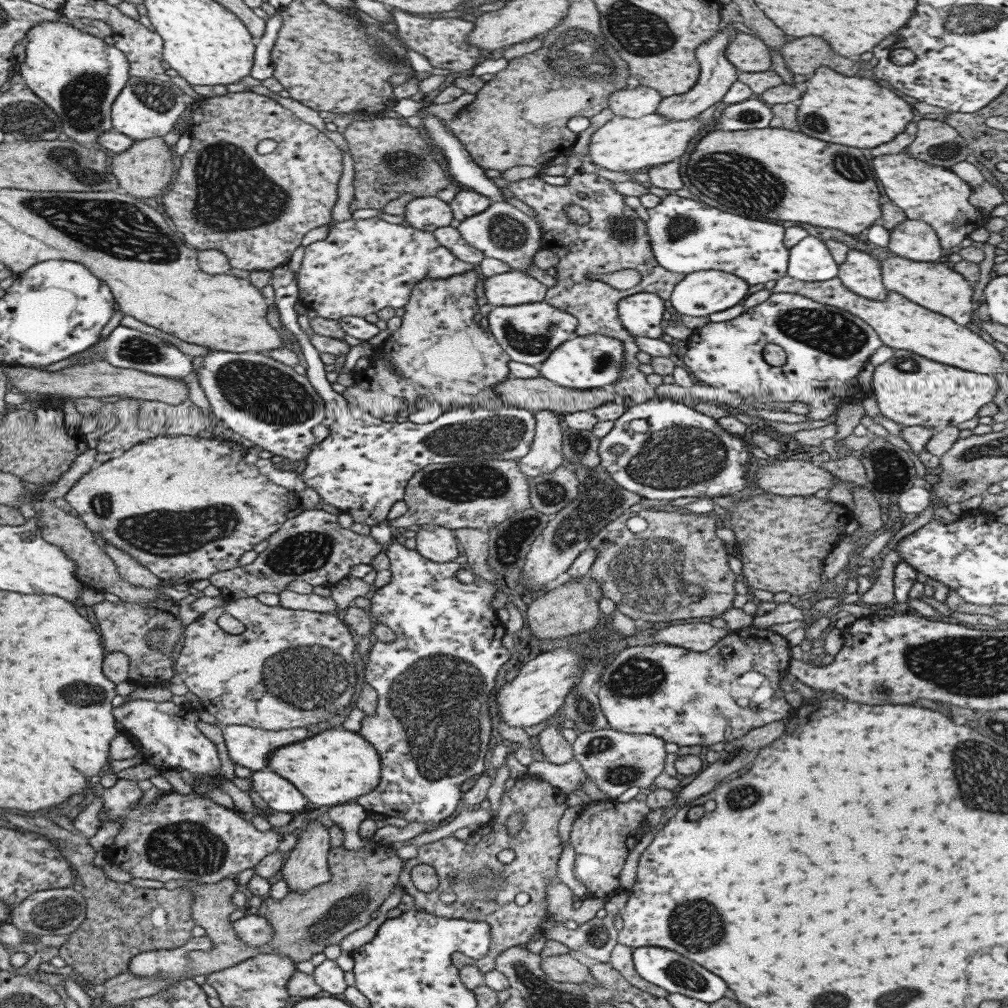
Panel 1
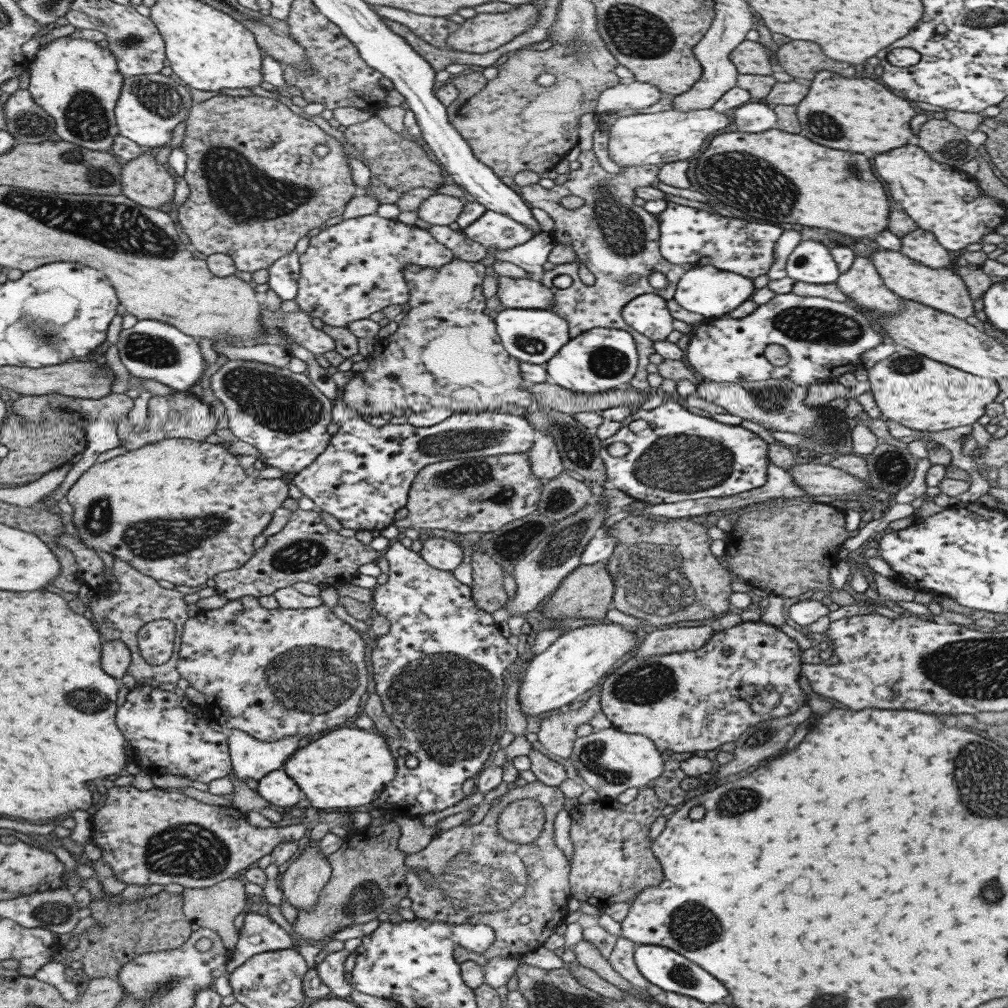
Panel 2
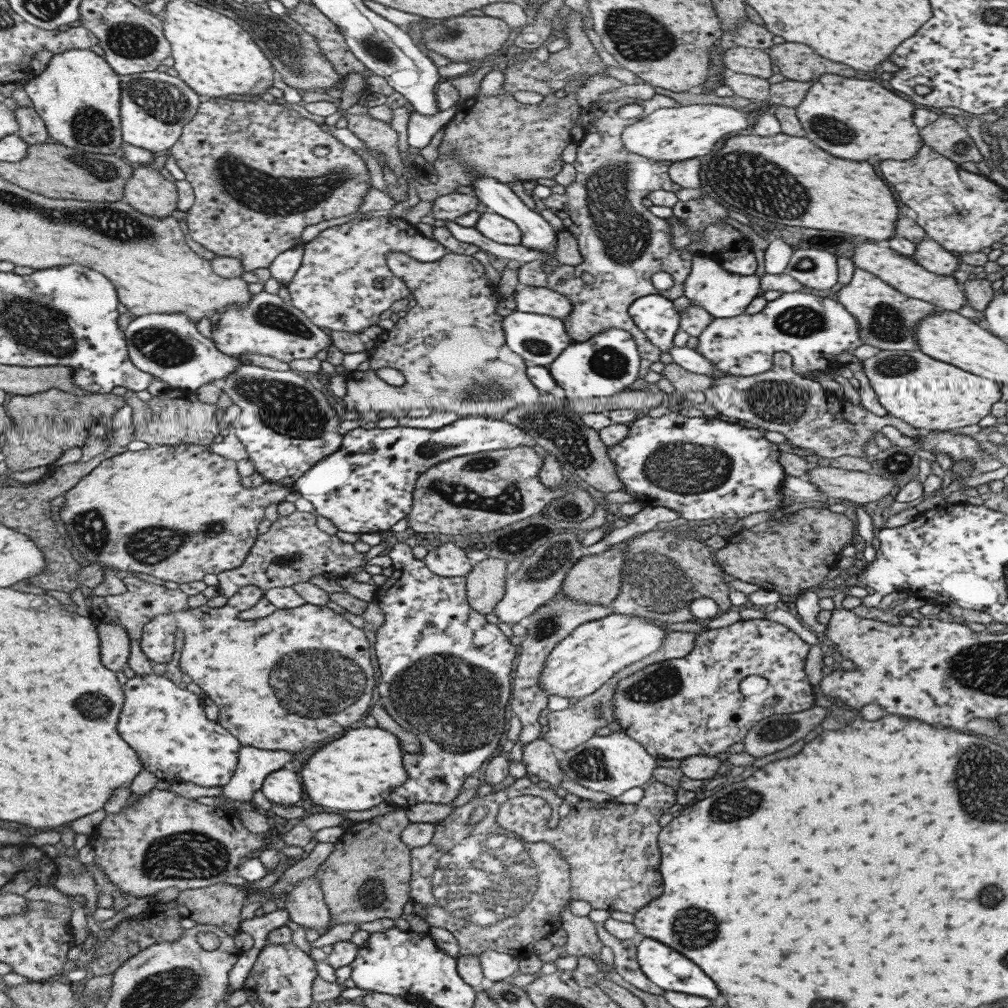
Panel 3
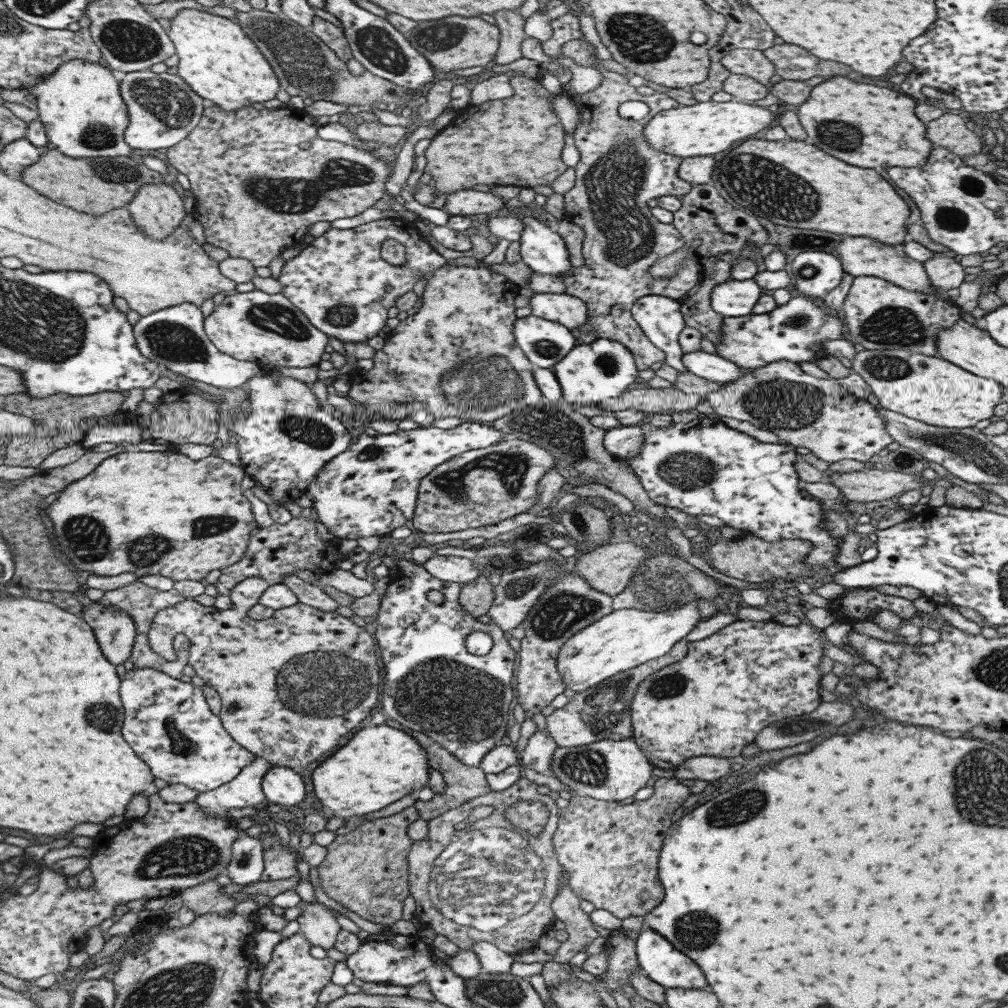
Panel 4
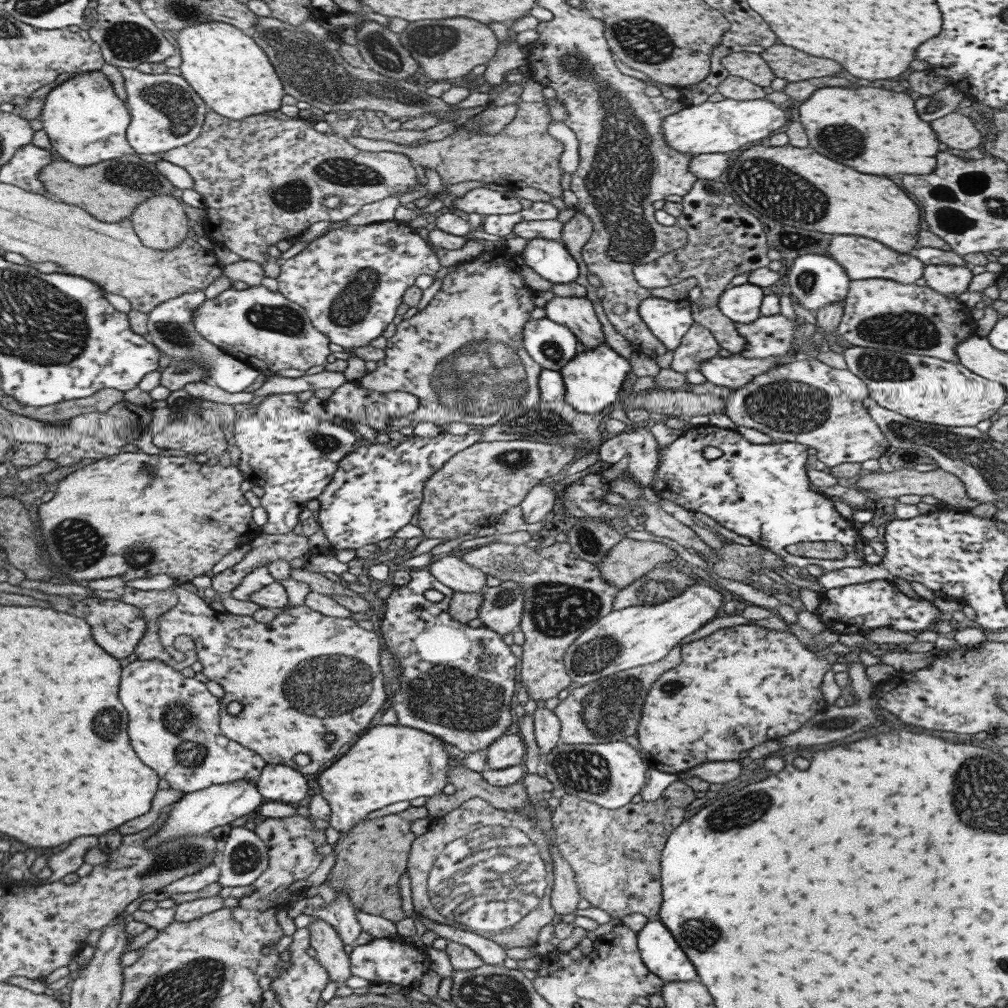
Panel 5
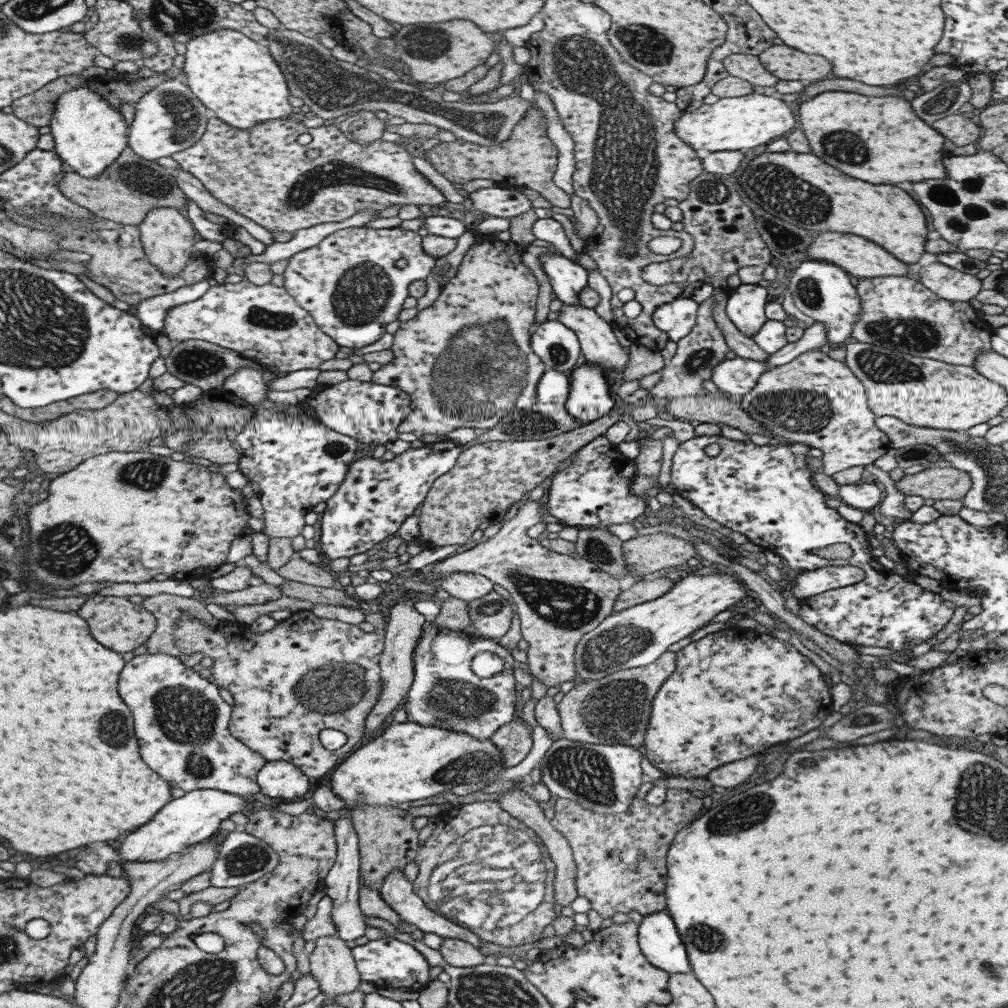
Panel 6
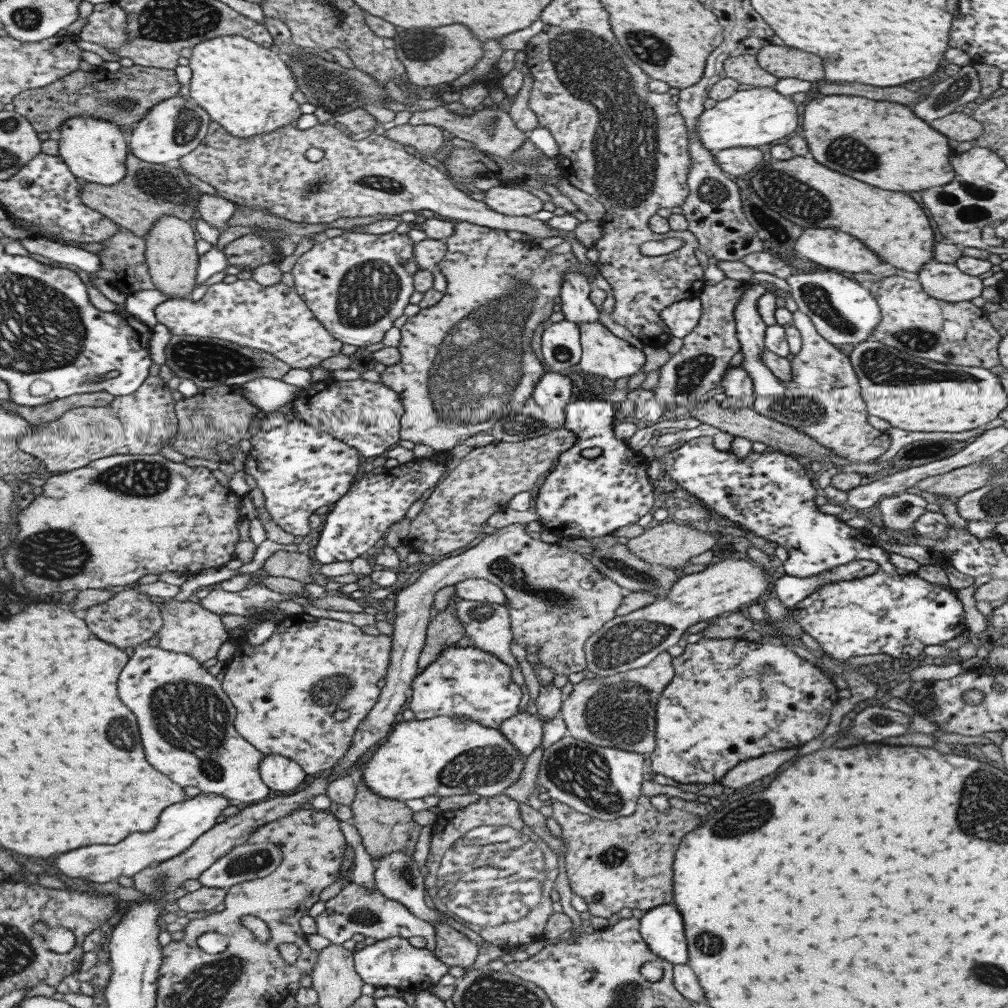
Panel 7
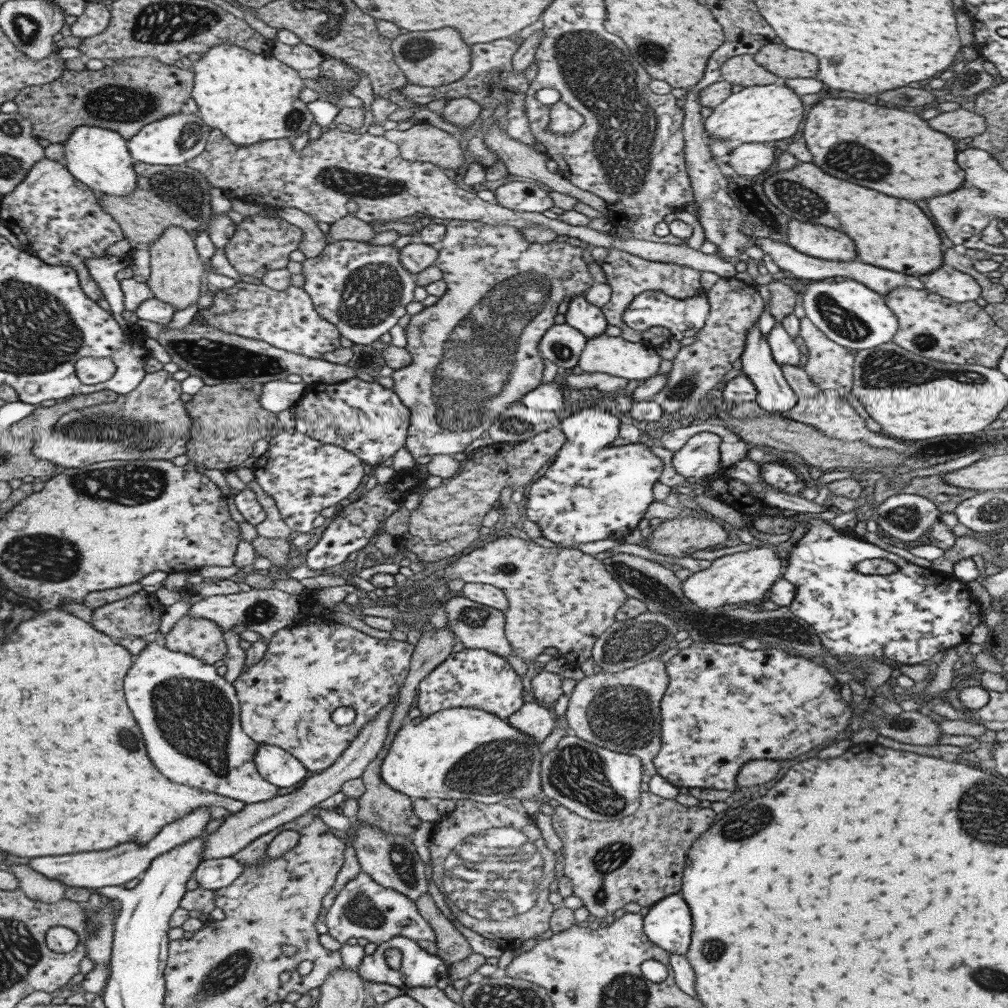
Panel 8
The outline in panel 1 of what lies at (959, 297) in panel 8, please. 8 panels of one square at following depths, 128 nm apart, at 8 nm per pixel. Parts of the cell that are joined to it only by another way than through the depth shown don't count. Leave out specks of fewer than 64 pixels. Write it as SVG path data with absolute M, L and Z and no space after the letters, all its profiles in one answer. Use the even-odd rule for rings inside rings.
M905 219L902 223L896 224L888 230L887 248L901 258L914 260L915 262L934 262L941 256L941 247L938 243L934 230L920 220Z

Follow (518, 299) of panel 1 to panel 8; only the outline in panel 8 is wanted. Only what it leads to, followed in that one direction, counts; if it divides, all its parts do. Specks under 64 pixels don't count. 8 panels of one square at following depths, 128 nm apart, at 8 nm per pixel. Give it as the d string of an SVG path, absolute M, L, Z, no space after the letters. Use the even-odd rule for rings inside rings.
M603 333L587 340L581 356L579 356L577 366L583 373L605 373L625 381L637 380L643 382L657 374L660 362L659 354L655 353L654 348L627 342L620 337L611 338L611 336Z

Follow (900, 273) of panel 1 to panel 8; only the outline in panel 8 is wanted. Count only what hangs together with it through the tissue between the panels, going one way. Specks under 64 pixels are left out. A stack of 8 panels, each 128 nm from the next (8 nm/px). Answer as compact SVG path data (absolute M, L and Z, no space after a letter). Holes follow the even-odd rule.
M789 219L786 243L797 252L821 260L855 260L853 242L827 226L809 224Z

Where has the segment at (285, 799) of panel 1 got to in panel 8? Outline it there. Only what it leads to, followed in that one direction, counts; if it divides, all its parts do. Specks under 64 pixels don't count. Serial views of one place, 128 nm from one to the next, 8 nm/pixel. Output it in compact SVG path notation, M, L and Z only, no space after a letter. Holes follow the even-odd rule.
M257 744L253 762L259 776L277 788L289 788L307 776L307 769L286 750Z

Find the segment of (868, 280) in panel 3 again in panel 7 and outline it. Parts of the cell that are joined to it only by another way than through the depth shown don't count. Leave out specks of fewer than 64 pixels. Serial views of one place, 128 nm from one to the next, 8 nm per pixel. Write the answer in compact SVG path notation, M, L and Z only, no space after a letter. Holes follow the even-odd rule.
M902 273L882 277L865 285L868 293L875 299L879 307L879 324L871 332L872 341L916 358L935 360L935 362L942 364L984 369L999 365L997 344L999 344L1002 336L985 318L987 312L981 307L975 307L970 301L945 302L931 298L926 292L923 292L918 280L909 280Z

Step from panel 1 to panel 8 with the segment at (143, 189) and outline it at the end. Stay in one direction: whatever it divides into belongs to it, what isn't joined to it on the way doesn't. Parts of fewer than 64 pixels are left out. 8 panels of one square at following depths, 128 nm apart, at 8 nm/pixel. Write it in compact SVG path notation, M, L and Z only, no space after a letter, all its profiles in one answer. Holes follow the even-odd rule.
M168 226L151 244L148 245L150 273L144 282L161 302L170 304L175 310L183 310L199 298L199 285L206 274L200 256L189 237L189 232L178 226Z

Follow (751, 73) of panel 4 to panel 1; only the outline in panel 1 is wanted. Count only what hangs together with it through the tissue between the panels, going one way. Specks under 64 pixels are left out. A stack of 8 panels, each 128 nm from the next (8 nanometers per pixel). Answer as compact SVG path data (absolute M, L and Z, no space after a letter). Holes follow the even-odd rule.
M735 33L724 48L724 55L739 72L763 72L770 68L768 47L753 34Z

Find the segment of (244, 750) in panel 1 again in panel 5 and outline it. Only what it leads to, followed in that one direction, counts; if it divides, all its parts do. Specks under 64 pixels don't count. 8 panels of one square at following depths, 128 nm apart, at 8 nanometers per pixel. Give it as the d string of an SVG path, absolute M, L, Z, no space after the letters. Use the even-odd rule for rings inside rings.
M247 779L211 785L203 790L184 793L182 798L169 806L165 823L153 837L145 839L143 846L145 846L145 850L153 850L165 842L171 842L171 840L183 838L183 836L205 836L213 828L229 825L231 821L240 816L254 816L262 804L262 799L254 783Z

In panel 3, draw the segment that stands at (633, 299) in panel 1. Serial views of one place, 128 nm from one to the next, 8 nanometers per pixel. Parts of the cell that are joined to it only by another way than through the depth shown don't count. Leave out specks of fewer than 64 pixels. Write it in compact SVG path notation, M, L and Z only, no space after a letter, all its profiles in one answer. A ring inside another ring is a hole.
M659 295L640 296L635 299L627 309L633 324L646 336L650 344L653 344L659 351L667 353L673 346L673 335L678 331L680 313L673 309L671 301Z

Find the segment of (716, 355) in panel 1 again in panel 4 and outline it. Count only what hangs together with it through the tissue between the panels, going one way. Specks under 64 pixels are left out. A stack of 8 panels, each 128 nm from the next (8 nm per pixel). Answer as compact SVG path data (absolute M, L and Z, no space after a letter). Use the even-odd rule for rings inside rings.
M796 293L785 304L776 305L763 314L723 317L720 328L721 338L714 344L716 354L747 372L774 361L811 362L821 354L819 351L813 352L811 346L822 345L826 340L844 339L845 334L843 321L833 313L827 314L813 298Z

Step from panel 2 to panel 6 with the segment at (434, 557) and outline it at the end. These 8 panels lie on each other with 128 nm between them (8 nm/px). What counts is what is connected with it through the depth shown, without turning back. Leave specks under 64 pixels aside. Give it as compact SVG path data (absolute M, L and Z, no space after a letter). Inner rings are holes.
M450 572L440 578L439 588L450 597L467 602L481 598L492 590L493 583L480 574L466 572Z

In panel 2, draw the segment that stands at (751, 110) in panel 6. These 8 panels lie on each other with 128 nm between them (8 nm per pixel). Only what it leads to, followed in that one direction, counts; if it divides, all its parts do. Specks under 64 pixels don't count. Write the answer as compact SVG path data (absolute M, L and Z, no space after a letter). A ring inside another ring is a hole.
M712 107L679 112L671 109L655 113L617 117L609 127L607 156L617 166L662 165L686 160L703 148L707 138L731 125L730 114L715 112Z

